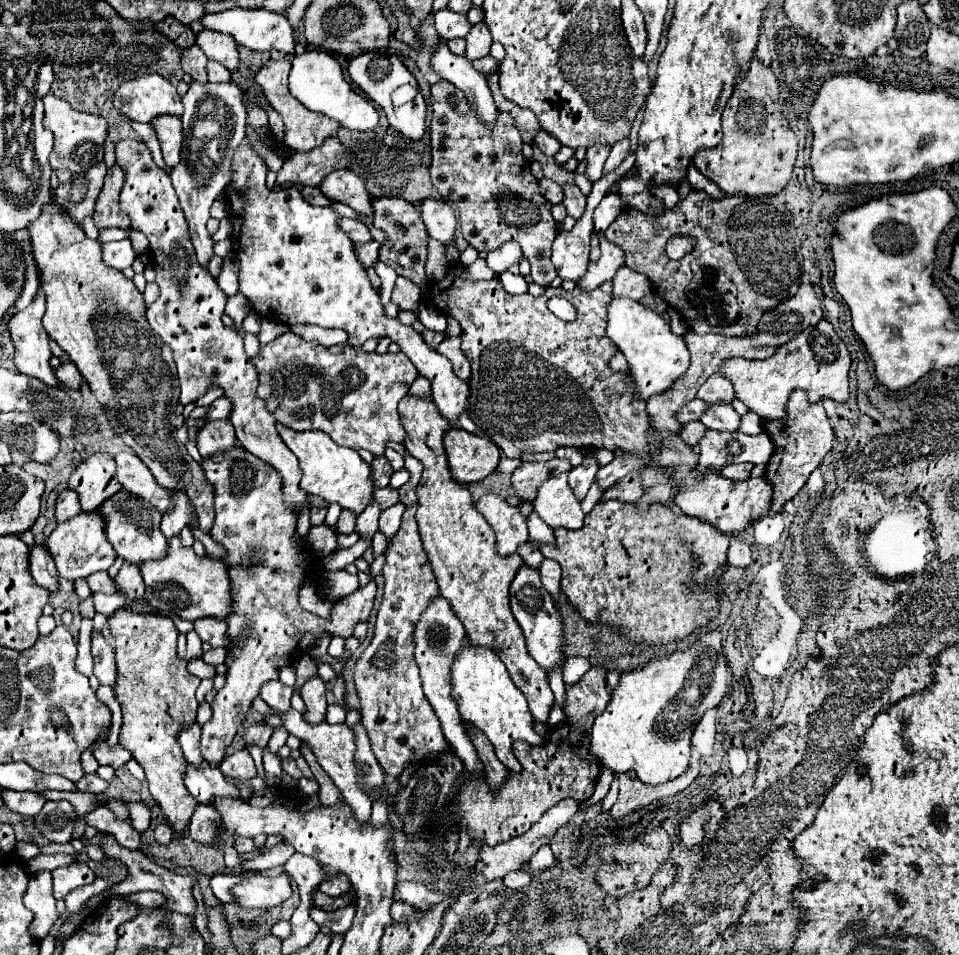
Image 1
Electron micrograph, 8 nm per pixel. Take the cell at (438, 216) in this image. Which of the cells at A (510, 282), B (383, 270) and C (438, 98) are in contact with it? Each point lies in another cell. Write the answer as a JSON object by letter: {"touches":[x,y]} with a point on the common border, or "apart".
{"A":"apart","B":"apart","C":{"touches":[454,209]}}

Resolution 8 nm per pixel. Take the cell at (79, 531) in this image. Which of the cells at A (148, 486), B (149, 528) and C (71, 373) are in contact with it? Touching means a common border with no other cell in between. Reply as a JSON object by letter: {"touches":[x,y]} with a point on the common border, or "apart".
{"A":"apart","B":{"touches":[105,533]},"C":"apart"}

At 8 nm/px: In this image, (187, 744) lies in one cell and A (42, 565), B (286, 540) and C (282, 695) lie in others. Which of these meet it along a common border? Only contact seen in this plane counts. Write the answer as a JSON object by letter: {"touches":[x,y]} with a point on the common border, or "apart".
{"A":"apart","B":{"touches":[200,742]},"C":"apart"}

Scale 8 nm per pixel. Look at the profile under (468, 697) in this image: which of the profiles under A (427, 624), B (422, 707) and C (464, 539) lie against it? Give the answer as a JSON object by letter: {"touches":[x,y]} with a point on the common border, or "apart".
{"A":{"touches":[451,685]},"B":"apart","C":{"touches":[506,671]}}

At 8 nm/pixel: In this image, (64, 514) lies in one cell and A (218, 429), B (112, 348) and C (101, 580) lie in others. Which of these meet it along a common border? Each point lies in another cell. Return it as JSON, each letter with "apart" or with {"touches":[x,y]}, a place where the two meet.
{"A":"apart","B":"apart","C":"apart"}

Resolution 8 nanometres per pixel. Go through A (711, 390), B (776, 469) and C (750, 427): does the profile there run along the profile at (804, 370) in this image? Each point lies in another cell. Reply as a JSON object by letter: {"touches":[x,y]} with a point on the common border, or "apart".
{"A":{"touches":[728,381]},"B":{"touches":[787,401]},"C":{"touches":[756,414]}}

